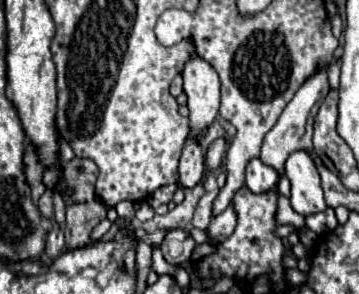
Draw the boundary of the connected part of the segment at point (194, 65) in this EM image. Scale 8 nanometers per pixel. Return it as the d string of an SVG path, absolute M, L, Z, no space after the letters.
M195 58L185 64L183 82L189 98L187 106L193 140L199 144L205 128L209 128L219 114L219 76L205 60Z

